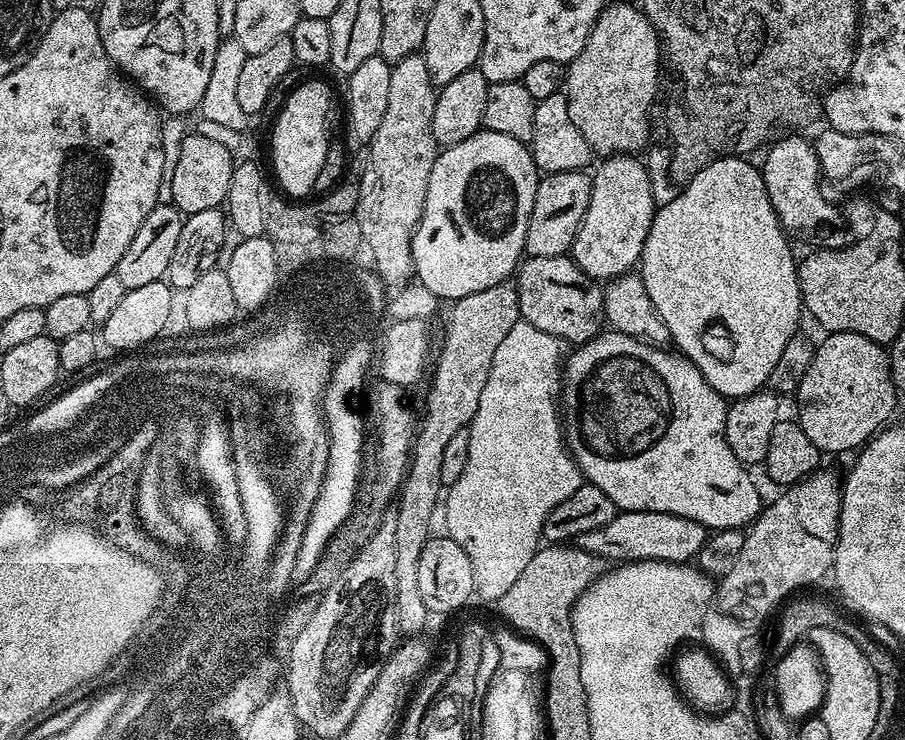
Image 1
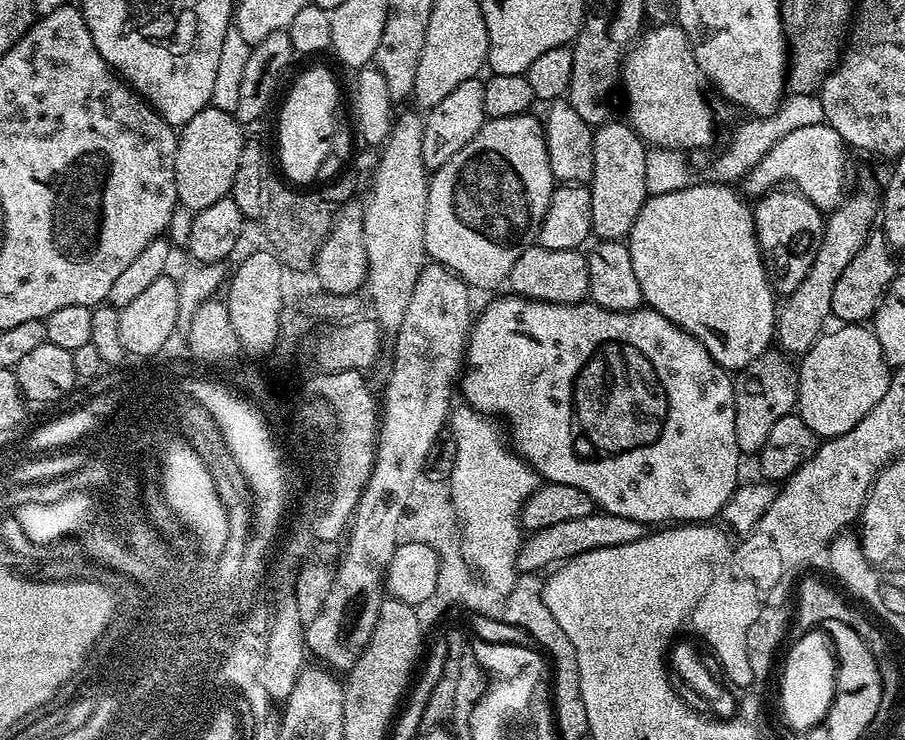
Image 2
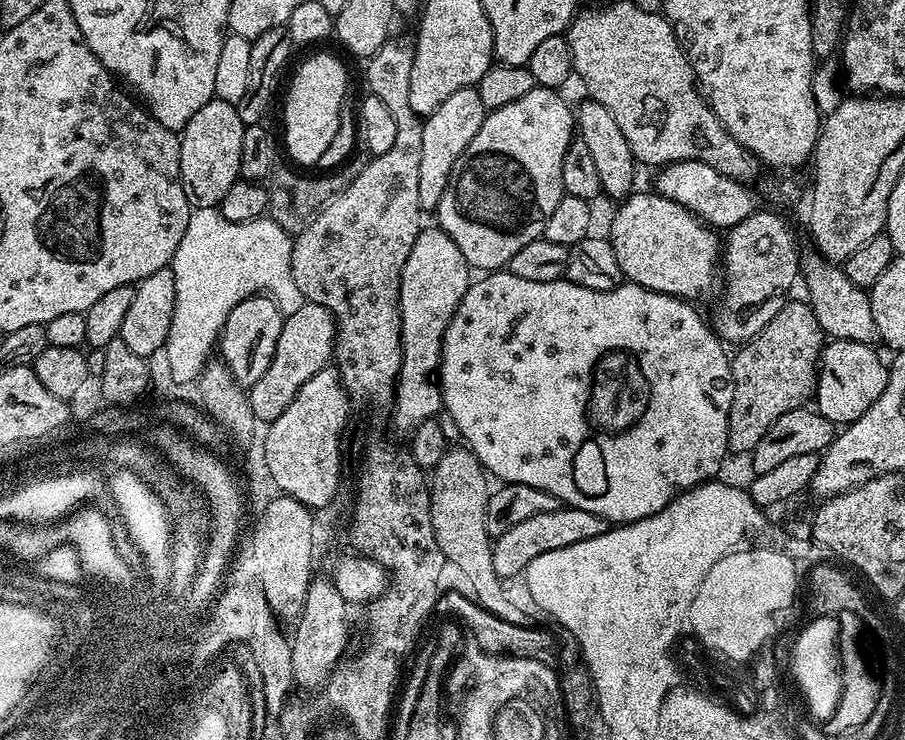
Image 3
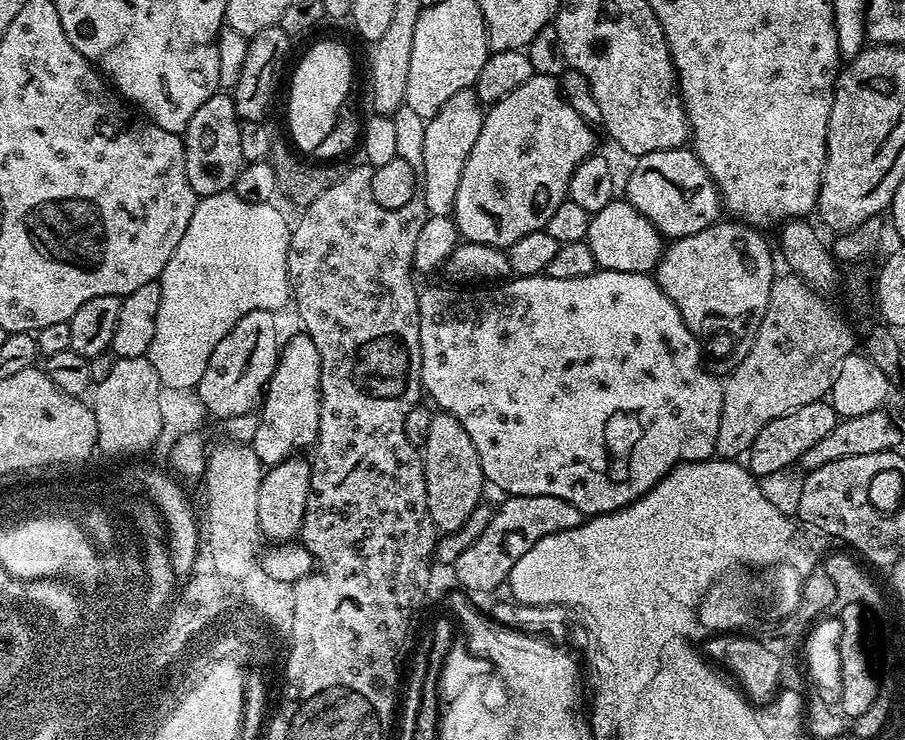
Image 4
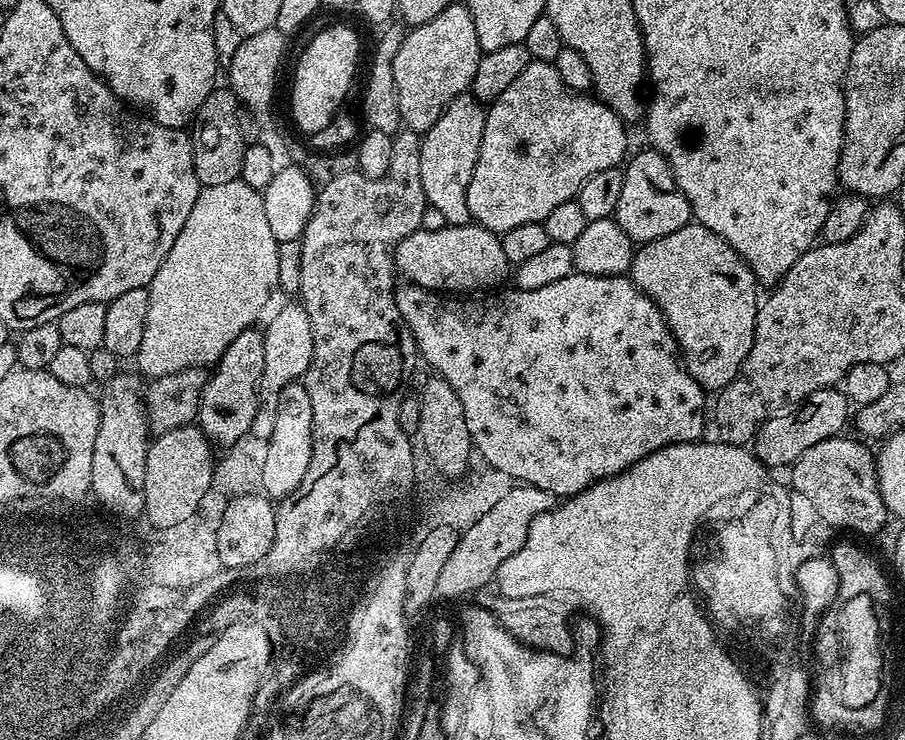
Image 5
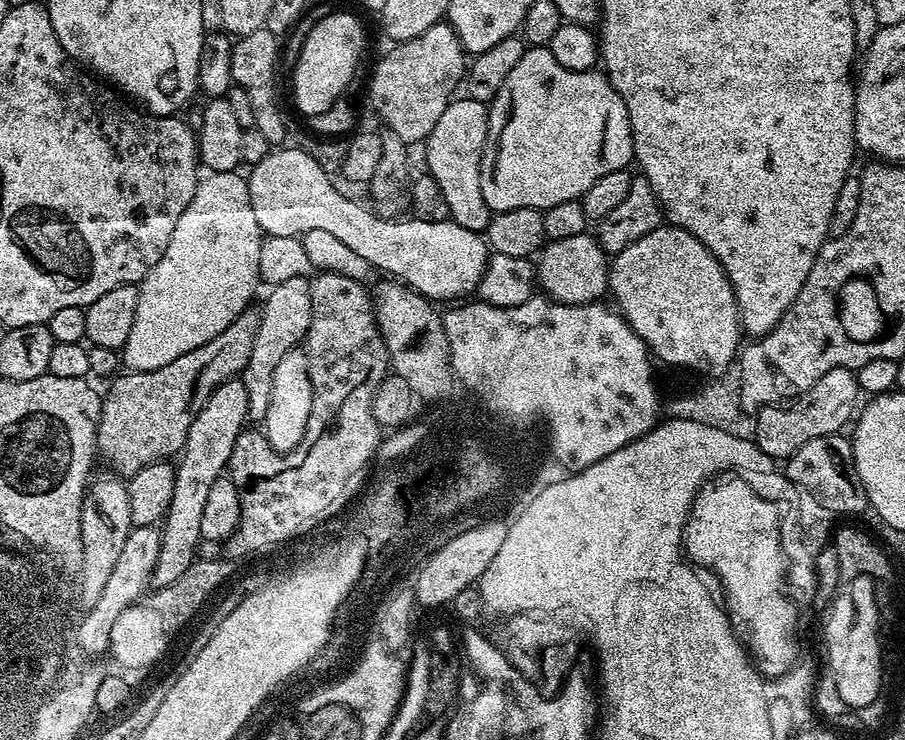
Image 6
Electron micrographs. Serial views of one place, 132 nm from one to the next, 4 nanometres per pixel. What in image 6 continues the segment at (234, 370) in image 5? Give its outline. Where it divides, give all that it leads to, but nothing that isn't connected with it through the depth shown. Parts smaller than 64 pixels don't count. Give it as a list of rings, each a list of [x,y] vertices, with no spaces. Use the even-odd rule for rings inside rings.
[[[240,378],[222,382],[222,386],[218,386],[210,398],[206,398],[194,422],[190,422],[190,434],[186,434],[184,451],[178,456],[180,464],[175,465],[174,498],[162,521],[158,562],[152,571],[151,583],[157,589],[173,584],[197,559],[196,547],[202,544],[200,531],[206,498],[215,480],[225,475],[234,442],[238,442],[248,423],[246,386]]]

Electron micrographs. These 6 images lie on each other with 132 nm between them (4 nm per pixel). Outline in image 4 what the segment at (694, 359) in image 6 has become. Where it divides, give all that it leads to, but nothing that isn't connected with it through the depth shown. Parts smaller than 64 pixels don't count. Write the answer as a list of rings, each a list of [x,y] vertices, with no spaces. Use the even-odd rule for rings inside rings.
[[[724,218],[715,224],[711,224],[706,230],[698,230],[698,234],[690,234],[686,238],[678,238],[671,241],[661,251],[660,261],[656,263],[654,269],[654,279],[656,285],[659,286],[666,294],[666,298],[670,298],[670,302],[674,302],[674,306],[678,306],[678,314],[682,314],[682,322],[686,322],[686,326],[693,332],[696,339],[700,341],[703,351],[709,357],[712,356],[716,360],[732,360],[731,362],[739,362],[744,356],[748,355],[750,346],[754,342],[754,338],[758,334],[758,326],[762,326],[762,318],[766,314],[766,306],[770,302],[770,290],[774,273],[772,273],[772,252],[774,256],[774,248],[768,245],[768,240],[763,236],[759,227],[737,222],[732,218]]]

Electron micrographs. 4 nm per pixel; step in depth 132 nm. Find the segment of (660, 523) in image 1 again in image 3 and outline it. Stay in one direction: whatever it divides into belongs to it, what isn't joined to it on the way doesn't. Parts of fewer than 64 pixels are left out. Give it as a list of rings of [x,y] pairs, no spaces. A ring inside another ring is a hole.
[[[567,506],[550,510],[550,514],[534,514],[534,518],[526,518],[526,522],[518,522],[518,526],[510,526],[506,534],[495,537],[492,546],[494,570],[502,578],[524,573],[526,566],[530,566],[538,554],[562,550],[562,546],[574,546],[574,542],[586,542],[586,538],[598,538],[598,534],[607,532],[609,527],[609,521],[598,514]]]

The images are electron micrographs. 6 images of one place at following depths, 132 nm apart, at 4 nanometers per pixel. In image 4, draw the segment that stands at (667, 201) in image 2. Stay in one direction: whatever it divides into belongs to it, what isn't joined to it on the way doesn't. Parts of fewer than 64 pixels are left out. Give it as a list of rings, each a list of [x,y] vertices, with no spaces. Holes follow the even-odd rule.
[[[627,198],[612,199],[603,210],[591,213],[591,218],[587,241],[597,269],[646,273],[655,269],[662,251],[660,231],[642,214],[638,214]]]

